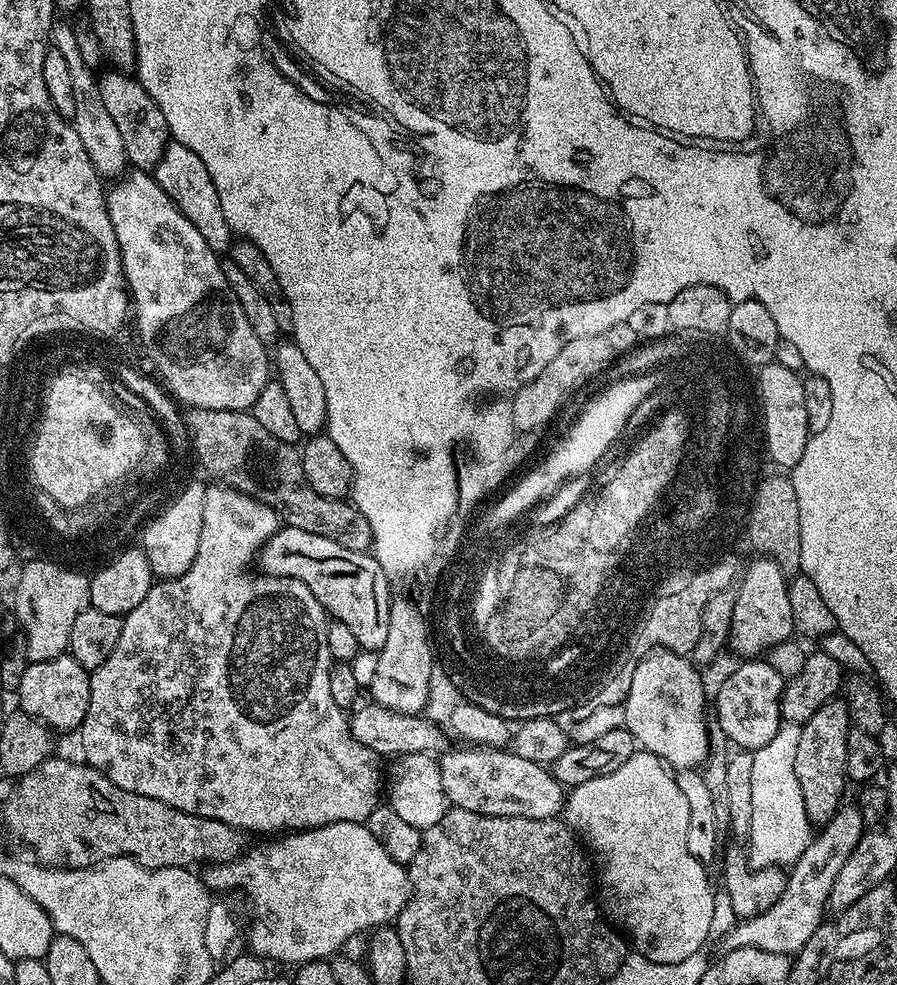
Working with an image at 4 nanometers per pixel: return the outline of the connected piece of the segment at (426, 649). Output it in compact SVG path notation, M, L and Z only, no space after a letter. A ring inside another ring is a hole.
M397 599L388 609L390 614L390 634L386 634L386 642L380 647L376 657L378 670L374 670L374 678L370 685L371 699L377 704L386 706L395 712L415 716L423 713L428 704L428 683L432 680L432 648L428 645L428 628L425 617L412 612L412 616L404 616L402 599Z

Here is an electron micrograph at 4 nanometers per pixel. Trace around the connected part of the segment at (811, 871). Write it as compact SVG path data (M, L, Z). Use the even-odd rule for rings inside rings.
M841 806L831 818L819 829L820 832L809 839L806 850L791 865L787 873L785 889L781 897L764 913L741 919L725 933L722 944L725 949L757 948L770 950L776 954L791 957L801 952L810 942L814 930L818 930L825 919L826 905L831 896L831 887L838 877L838 872L846 864L847 858L858 846L859 840L866 831L866 825L859 807Z

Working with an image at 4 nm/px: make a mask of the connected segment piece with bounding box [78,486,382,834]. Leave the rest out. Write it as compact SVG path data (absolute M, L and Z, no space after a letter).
M215 487L204 489L202 534L198 542L198 556L194 558L190 570L173 580L153 583L150 594L146 594L142 603L123 617L122 634L118 634L118 642L114 650L110 650L110 658L106 658L102 666L91 669L88 678L90 706L78 729L80 744L84 747L83 759L122 790L130 790L146 798L158 798L158 802L166 802L166 806L174 806L186 814L226 822L226 826L234 826L245 834L280 834L285 830L321 828L334 822L365 823L373 810L382 804L382 760L374 750L362 746L353 738L345 709L330 698L330 670L334 663L326 642L330 617L301 580L263 574L240 576L244 567L257 559L260 549L281 527L282 521L274 510L270 510L270 506L258 502L253 496L233 488Z

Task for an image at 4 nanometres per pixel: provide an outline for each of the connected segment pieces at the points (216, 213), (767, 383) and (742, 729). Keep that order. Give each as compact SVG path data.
M169 142L162 158L156 163L154 175L156 181L162 186L162 190L170 194L178 210L182 210L182 214L186 214L186 218L190 218L190 223L198 229L198 234L206 238L206 246L210 246L210 250L214 250L217 254L227 253L234 243L234 233L232 227L226 222L226 214L222 214L222 202L218 199L218 190L214 190L214 178L210 178L210 170L206 170L202 158L198 158L198 154L190 150L190 146Z
M777 364L763 365L759 369L760 372L760 388L758 387L758 408L762 413L763 419L766 421L772 420L772 436L770 432L770 442L772 438L772 445L767 445L766 453L769 461L773 465L776 464L785 470L795 468L798 458L802 458L802 450L806 450L808 445L809 430L808 430L808 407L806 406L806 394L804 393L804 381L794 370L786 370L786 366Z
M748 658L725 678L716 692L715 723L728 735L737 749L755 750L764 748L782 723L780 699L784 693L785 678L770 666L767 659Z

